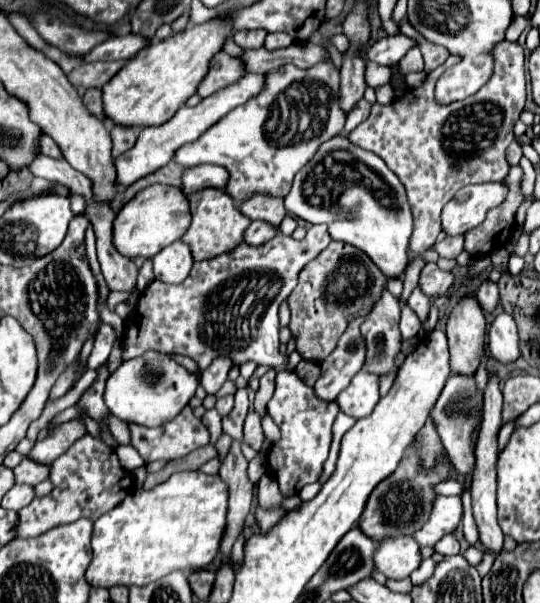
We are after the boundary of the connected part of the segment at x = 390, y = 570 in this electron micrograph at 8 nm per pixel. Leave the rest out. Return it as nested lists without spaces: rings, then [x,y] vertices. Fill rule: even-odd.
[[[399,536],[397,540],[383,540],[375,552],[375,566],[389,580],[409,578],[413,570],[421,564],[419,544],[407,536]]]

